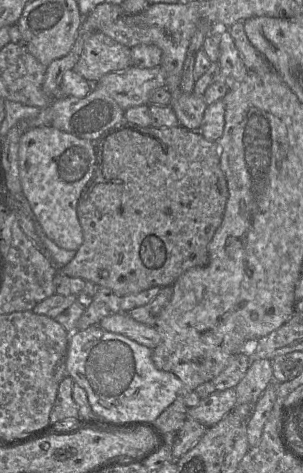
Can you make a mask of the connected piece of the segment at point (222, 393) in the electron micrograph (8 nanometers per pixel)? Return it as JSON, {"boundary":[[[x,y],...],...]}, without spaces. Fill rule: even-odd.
{"boundary":[[[235,388],[216,389],[209,396],[200,398],[197,406],[187,408],[187,418],[192,418],[208,428],[227,415],[236,403]]]}

